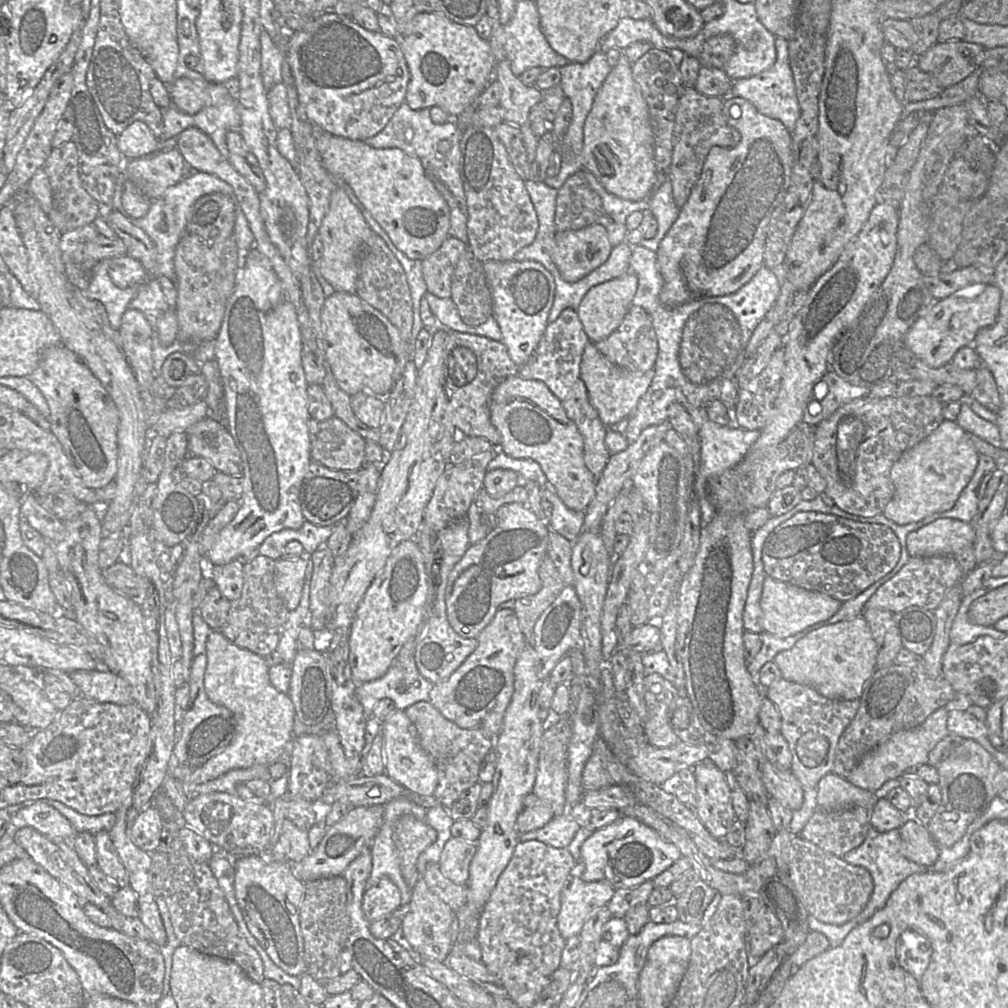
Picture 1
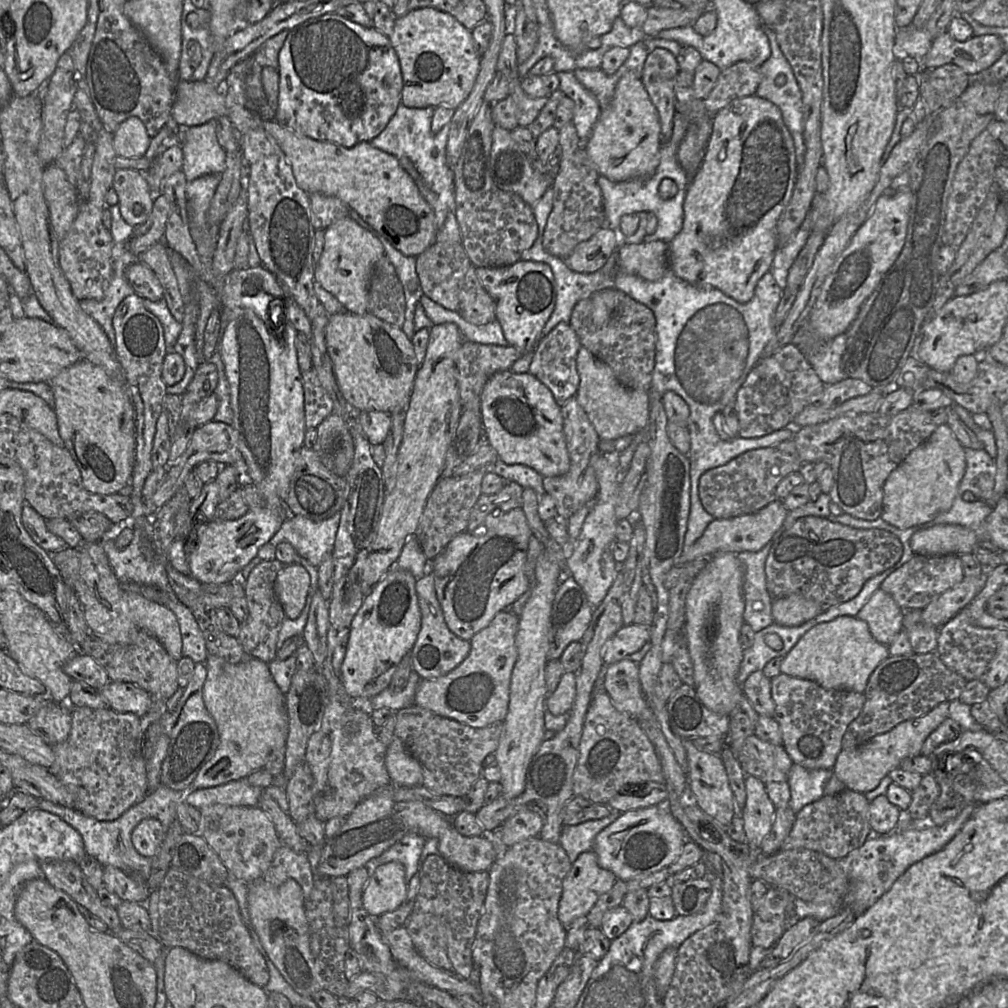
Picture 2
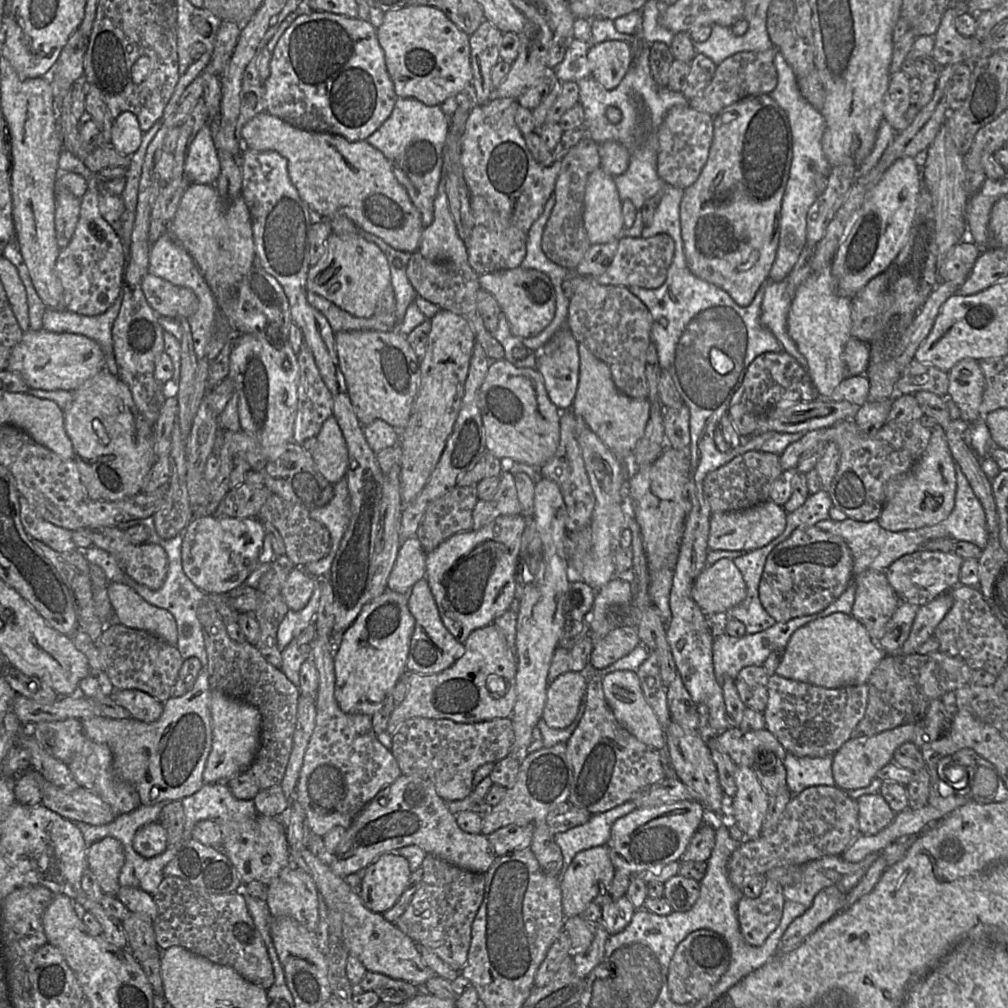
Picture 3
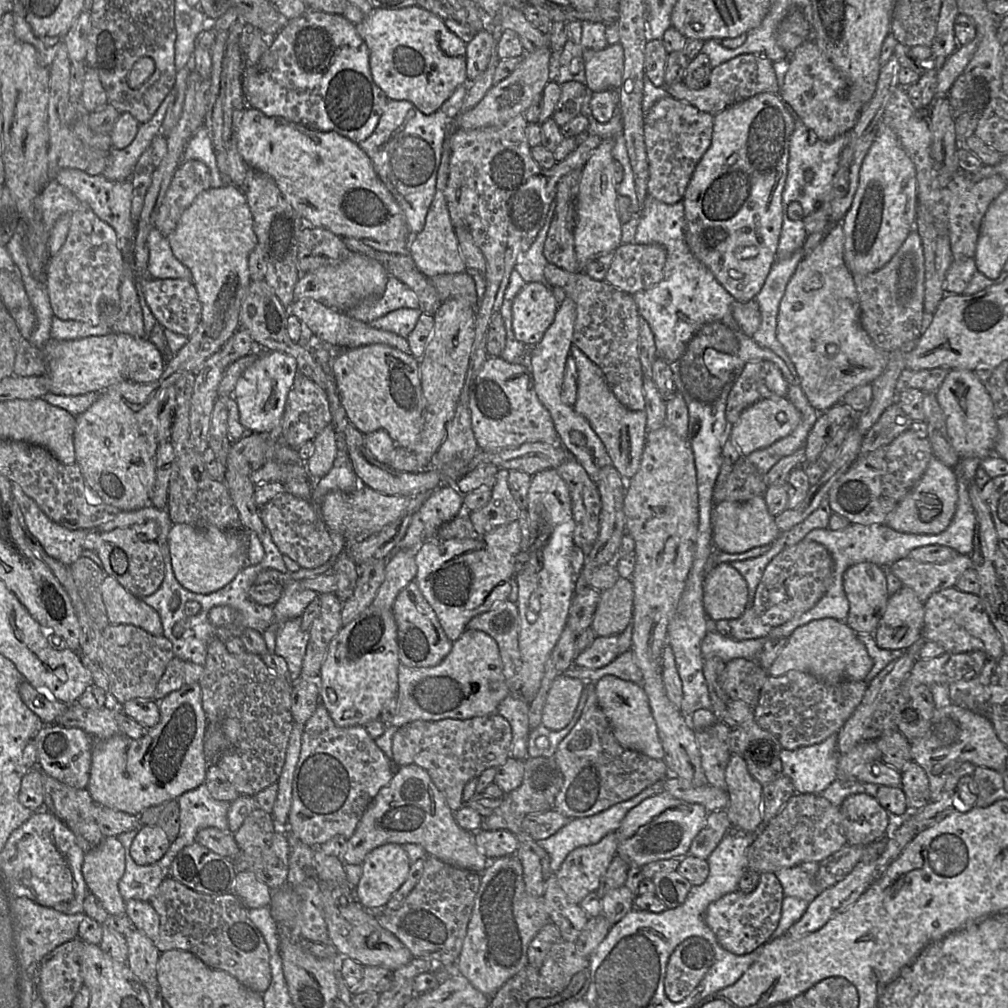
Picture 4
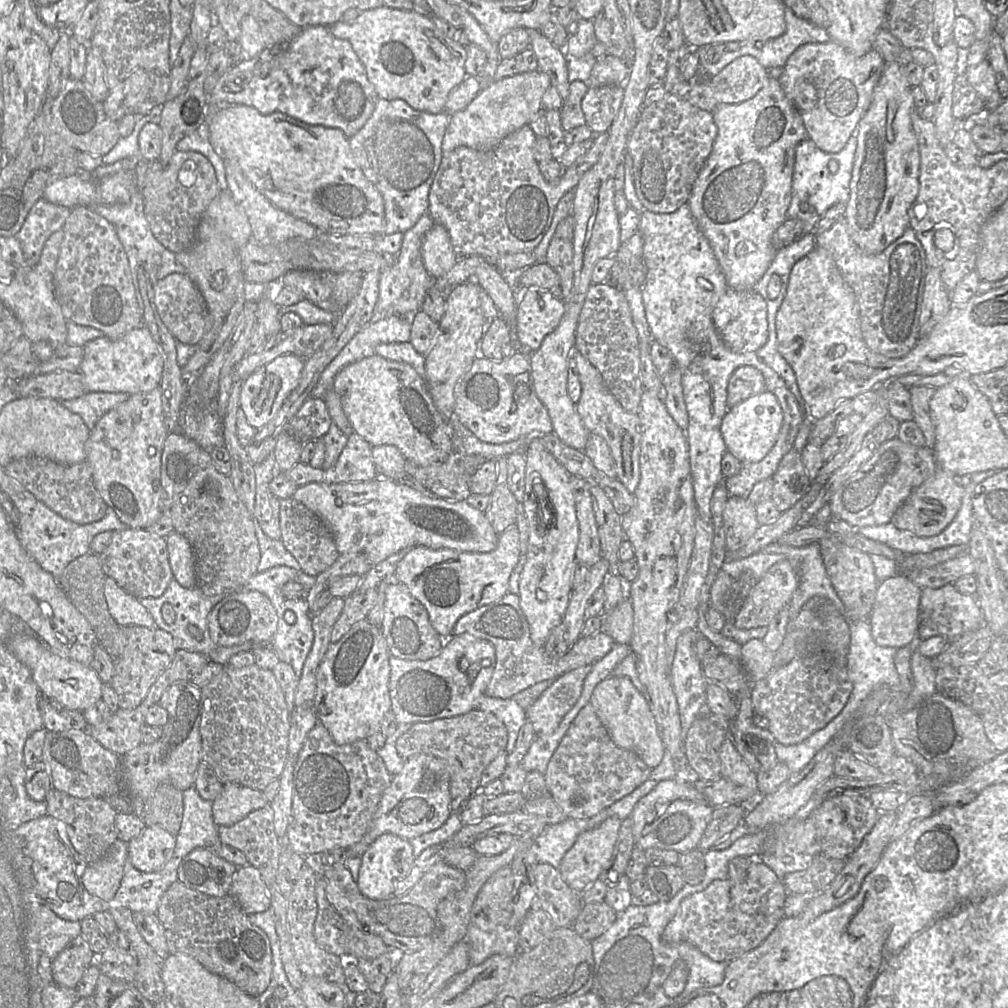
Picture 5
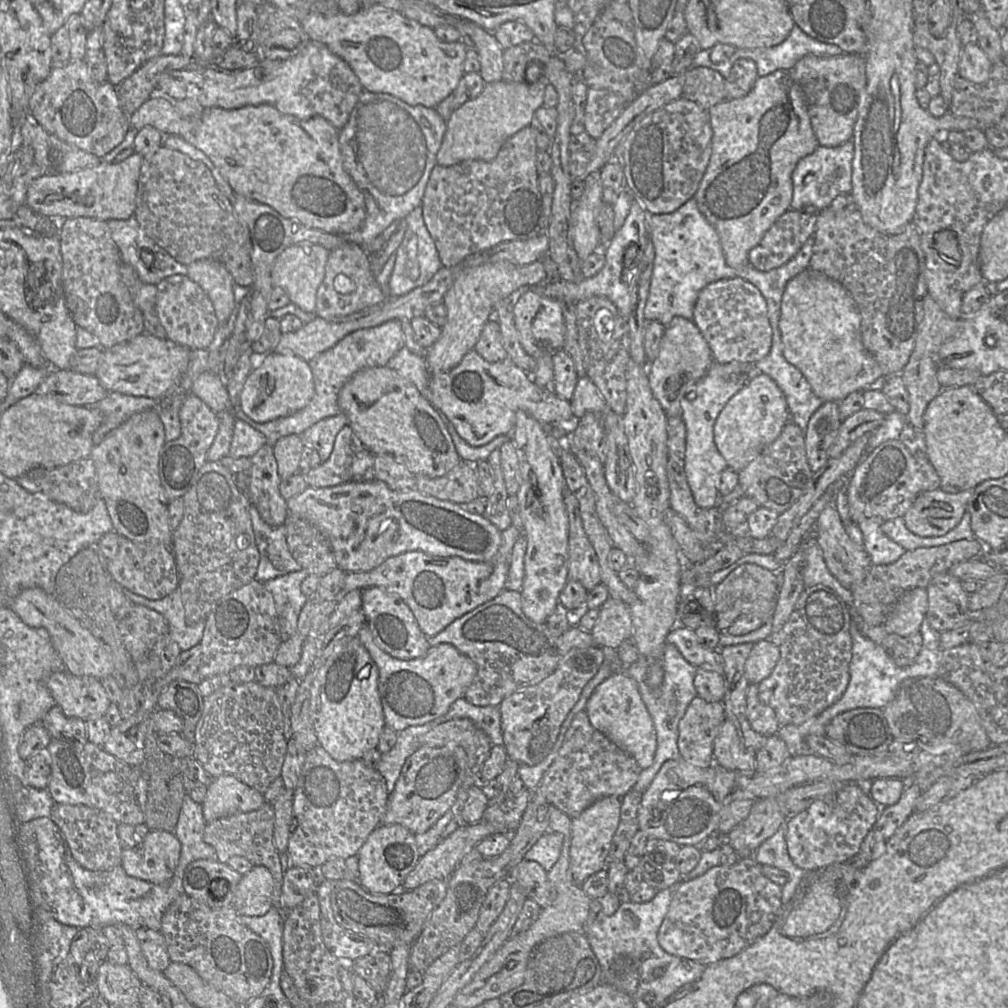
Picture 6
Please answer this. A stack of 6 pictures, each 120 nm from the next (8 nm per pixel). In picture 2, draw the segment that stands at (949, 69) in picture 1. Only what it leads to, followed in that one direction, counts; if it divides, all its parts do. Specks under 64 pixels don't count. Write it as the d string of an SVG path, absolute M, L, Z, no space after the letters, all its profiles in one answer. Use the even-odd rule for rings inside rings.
M945 31L932 40L928 53L920 59L924 70L932 70L946 64L960 67L968 76L976 75L994 64L1005 52L1001 39L996 35L972 36L965 41L957 41Z

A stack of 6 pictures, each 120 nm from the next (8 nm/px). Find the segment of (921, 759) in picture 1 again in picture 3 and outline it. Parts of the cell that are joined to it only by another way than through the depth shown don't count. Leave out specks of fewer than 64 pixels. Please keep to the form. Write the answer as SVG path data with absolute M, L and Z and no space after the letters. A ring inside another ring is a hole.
M907 724L865 739L849 739L834 754L832 773L836 787L846 792L867 787L878 771L892 762L895 751L902 744L911 742L914 731L914 724Z

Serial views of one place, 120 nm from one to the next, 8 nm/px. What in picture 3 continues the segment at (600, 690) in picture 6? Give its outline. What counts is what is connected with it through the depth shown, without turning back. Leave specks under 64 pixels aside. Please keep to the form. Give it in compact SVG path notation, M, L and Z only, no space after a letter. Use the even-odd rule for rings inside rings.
M629 670L610 672L602 676L601 681L607 704L619 724L644 744L658 751L662 749L666 745L664 730L645 700L637 672Z

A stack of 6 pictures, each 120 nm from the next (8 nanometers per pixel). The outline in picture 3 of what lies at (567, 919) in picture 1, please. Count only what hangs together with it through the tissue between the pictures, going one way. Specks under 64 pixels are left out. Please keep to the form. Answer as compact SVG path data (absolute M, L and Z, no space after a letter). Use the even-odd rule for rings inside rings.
M607 845L578 852L560 876L561 902L566 918L579 916L611 883L615 872Z

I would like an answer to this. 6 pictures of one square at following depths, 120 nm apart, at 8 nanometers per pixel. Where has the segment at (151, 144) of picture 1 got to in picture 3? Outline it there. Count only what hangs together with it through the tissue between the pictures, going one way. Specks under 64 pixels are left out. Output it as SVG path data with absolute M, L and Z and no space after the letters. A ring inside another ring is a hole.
M131 112L121 113L113 120L111 147L124 156L132 156L141 144L143 131L137 117Z

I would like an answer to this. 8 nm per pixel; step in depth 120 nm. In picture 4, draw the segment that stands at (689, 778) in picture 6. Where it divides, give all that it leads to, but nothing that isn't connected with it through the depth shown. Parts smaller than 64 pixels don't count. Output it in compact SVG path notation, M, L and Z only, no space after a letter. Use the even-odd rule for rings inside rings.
M662 791L632 808L622 820L617 835L617 852L630 867L664 859L681 859L689 854L693 839L704 827L708 812L704 806L688 803Z

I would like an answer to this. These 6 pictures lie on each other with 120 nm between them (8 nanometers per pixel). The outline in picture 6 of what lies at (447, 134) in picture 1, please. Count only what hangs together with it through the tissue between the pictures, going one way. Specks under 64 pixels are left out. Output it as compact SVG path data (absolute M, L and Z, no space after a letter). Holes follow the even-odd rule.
M363 90L359 96L359 101L352 110L347 124L339 130L339 147L343 159L343 167L350 175L354 183L361 190L364 196L366 216L360 228L348 234L335 234L344 239L346 242L351 242L360 245L367 252L367 246L395 220L406 218L416 207L422 205L422 200L425 194L426 186L429 181L432 170L437 165L437 154L441 147L444 135L447 130L447 122L436 112L434 108L428 108L423 105L412 106L403 100L387 93L374 93L368 90Z

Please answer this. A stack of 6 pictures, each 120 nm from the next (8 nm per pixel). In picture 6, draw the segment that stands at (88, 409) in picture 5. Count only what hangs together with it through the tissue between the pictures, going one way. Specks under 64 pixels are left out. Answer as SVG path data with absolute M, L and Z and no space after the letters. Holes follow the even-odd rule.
M108 392L107 396L94 405L80 405L80 406L95 406L97 407L103 414L103 420L101 425L93 434L93 444L97 445L103 441L105 436L118 426L120 426L123 422L125 422L130 416L135 413L142 412L149 409L157 409L159 405L160 399L153 399L149 397L143 396L134 396L122 394L119 392Z

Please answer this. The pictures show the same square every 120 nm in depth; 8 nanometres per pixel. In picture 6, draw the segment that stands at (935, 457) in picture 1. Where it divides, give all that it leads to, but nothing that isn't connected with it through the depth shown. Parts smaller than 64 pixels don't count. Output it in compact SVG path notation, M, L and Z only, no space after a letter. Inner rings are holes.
M937 488L921 493L902 517L906 528L921 537L939 537L959 524L973 489L947 493Z

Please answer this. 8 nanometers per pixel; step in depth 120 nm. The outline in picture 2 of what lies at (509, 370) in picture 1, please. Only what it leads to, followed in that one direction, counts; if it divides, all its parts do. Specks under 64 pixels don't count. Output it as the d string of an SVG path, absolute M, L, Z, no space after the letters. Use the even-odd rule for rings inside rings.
M464 340L456 354L456 380L459 387L462 411L481 412L481 393L487 381L496 373L511 370L511 366L523 353L513 346L498 346Z

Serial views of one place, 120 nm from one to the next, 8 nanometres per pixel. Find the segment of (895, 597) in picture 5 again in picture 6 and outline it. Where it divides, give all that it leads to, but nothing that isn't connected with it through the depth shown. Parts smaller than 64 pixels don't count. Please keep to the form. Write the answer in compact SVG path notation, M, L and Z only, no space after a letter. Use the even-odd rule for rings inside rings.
M912 588L901 595L883 625L888 633L908 636L920 631L927 608L926 588Z

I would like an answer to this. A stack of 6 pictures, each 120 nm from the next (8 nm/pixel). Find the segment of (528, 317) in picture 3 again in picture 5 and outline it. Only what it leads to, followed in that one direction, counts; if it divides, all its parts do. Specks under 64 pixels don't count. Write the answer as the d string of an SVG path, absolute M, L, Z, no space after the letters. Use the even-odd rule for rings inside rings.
M538 286L528 287L517 307L515 338L527 351L536 351L541 346L544 338L559 325L565 311L565 302L555 297L550 289Z

